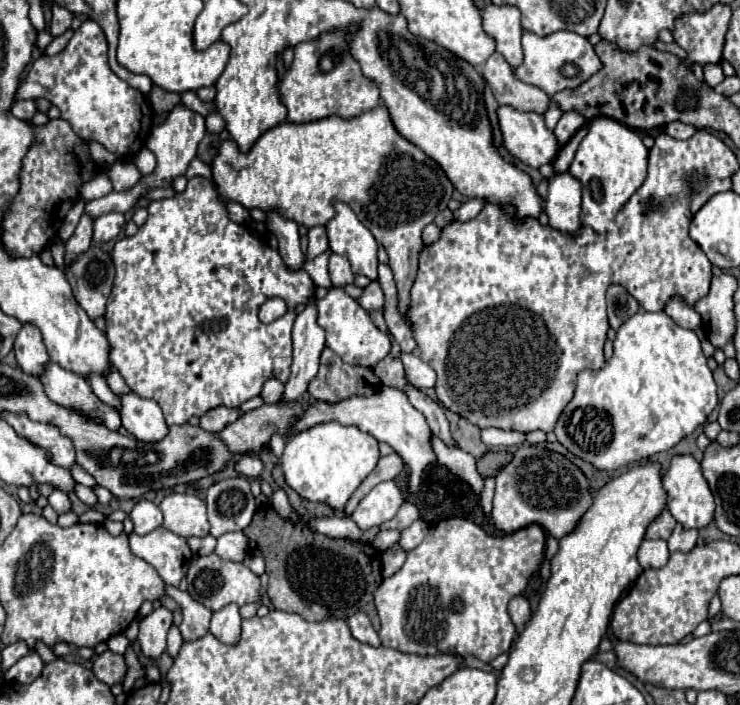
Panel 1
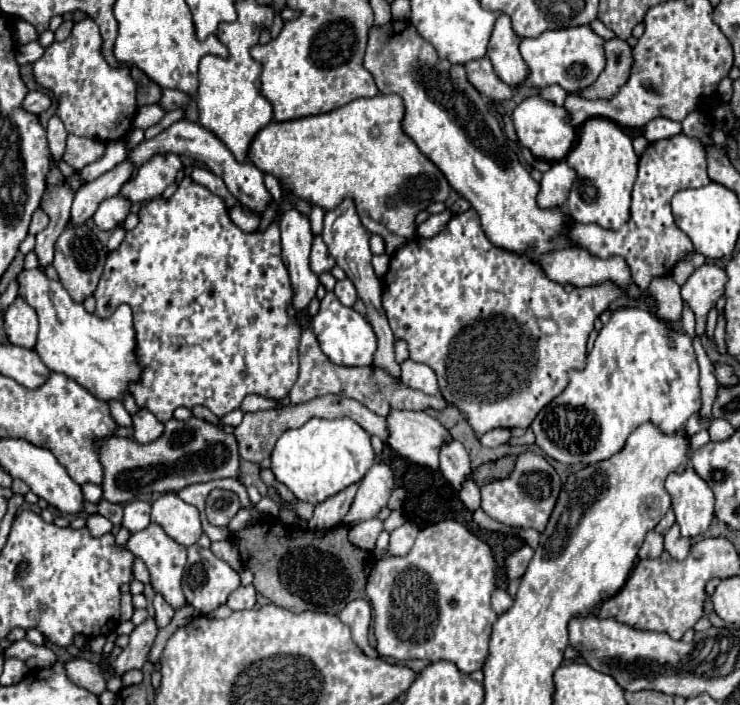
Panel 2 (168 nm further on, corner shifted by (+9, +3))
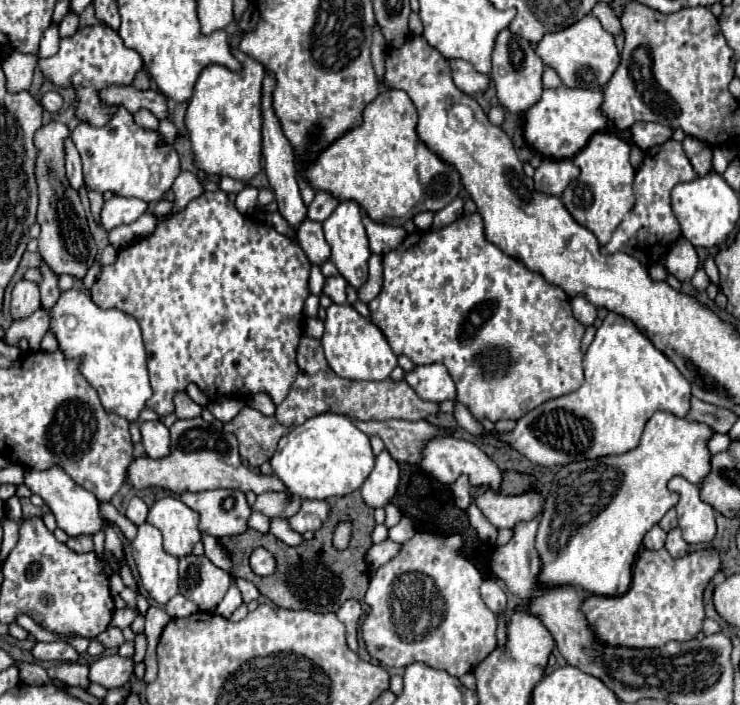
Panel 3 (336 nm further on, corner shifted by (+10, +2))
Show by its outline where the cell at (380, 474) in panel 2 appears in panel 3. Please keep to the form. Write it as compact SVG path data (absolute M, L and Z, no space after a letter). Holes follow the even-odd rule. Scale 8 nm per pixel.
M383 450L377 458L375 458L375 468L371 470L369 478L363 482L361 486L361 494L363 500L367 502L367 506L371 508L379 508L385 506L397 490L399 484L399 464L395 458L391 458L391 454L387 450Z

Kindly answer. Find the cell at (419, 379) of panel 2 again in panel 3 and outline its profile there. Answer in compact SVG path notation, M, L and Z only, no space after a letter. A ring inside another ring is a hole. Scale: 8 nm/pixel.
M443 364L415 366L413 372L405 374L405 382L423 400L443 402L443 400L457 398L455 382L451 380L451 376L449 376L449 372L447 372L447 368Z

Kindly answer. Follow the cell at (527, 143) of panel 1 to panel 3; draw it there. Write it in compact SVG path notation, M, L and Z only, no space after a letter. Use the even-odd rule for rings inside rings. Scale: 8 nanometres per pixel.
M549 88L543 90L541 104L535 104L525 112L525 138L527 142L539 150L543 156L553 158L571 158L575 156L595 132L605 132L611 128L609 118L601 112L603 92L601 90L585 90L585 88Z

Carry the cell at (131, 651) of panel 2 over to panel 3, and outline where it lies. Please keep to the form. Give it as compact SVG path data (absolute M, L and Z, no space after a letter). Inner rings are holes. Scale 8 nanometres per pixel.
M103 656L89 666L89 680L103 688L119 688L133 676L133 660L115 656Z

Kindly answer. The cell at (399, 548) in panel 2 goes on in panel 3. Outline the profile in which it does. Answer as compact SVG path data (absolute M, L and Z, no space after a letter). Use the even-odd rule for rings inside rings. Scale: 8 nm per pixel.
M385 540L385 542L381 542L381 544L373 544L369 550L367 550L367 554L365 554L365 564L371 568L371 570L377 570L379 566L383 566L385 562L389 562L395 554L397 554L397 550L401 548L401 544L397 544L397 542L393 542L393 540Z

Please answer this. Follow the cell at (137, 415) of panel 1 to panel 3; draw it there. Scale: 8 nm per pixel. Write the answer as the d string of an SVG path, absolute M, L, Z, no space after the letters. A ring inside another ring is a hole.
M157 420L157 422L143 422L141 424L141 436L143 436L143 446L149 458L165 458L169 456L169 428Z

